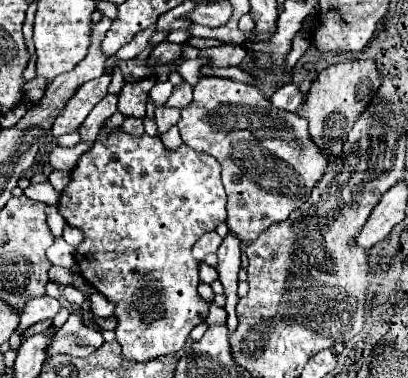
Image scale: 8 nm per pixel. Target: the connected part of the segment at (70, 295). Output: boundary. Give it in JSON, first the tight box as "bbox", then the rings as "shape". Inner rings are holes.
{"bbox":[62,285,85,305],"shape":[[[71,285],[64,286],[62,293],[64,297],[67,299],[67,301],[71,304],[76,303],[78,305],[82,305],[82,303],[85,301],[84,294],[82,294],[81,291],[79,291]]]}

